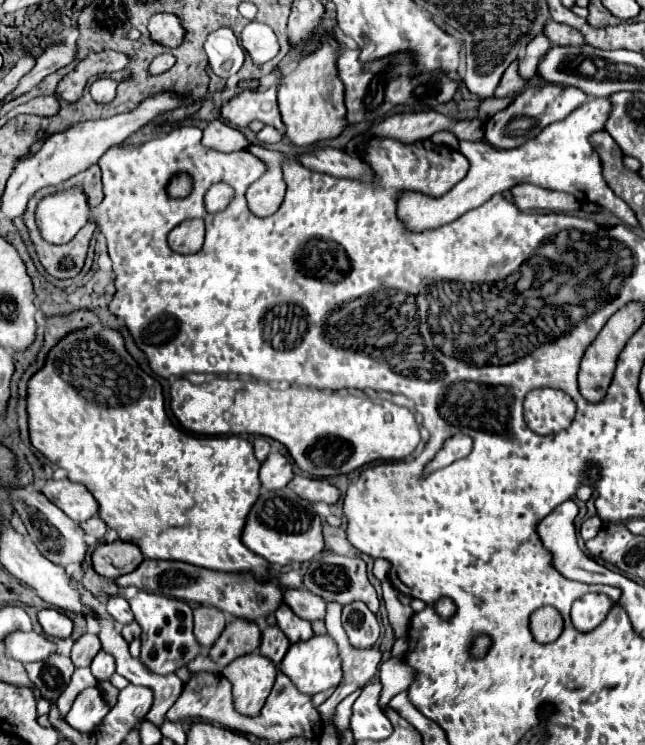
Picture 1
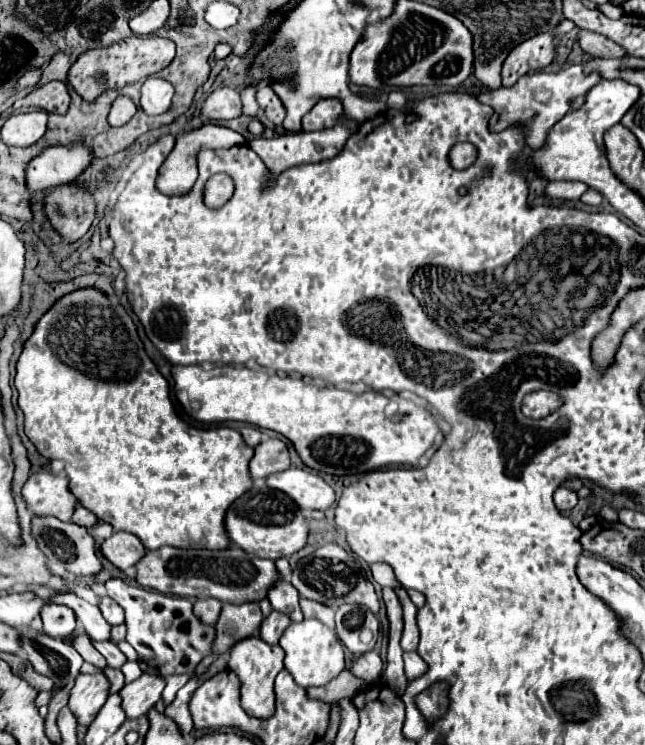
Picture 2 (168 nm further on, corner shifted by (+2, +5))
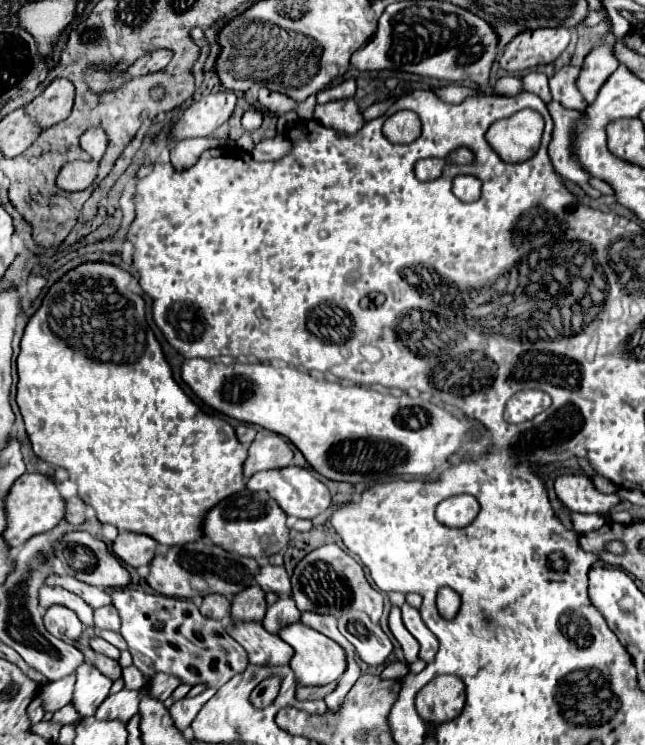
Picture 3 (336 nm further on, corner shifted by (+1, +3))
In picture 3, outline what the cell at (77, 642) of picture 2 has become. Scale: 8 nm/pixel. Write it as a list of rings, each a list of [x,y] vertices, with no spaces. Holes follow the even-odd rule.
[[[97,654],[93,664],[95,664],[95,668],[97,668],[101,674],[105,674],[105,676],[111,678],[111,680],[117,680],[117,678],[121,676],[121,666],[119,666],[117,660],[111,660],[111,658],[103,656],[103,654]]]

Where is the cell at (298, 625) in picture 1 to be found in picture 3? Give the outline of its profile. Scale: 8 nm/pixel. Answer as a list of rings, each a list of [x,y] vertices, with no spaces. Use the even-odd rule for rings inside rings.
[[[263,566],[259,574],[255,576],[257,584],[263,588],[263,592],[275,592],[279,598],[289,596],[291,598],[291,582],[283,566]]]

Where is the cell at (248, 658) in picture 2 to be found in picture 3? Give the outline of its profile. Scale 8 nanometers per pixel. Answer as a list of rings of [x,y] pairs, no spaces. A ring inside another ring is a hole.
[[[245,622],[245,624],[229,624],[227,632],[233,640],[237,640],[249,654],[249,664],[289,664],[291,660],[291,646],[285,644],[279,636],[269,634],[259,622]]]

